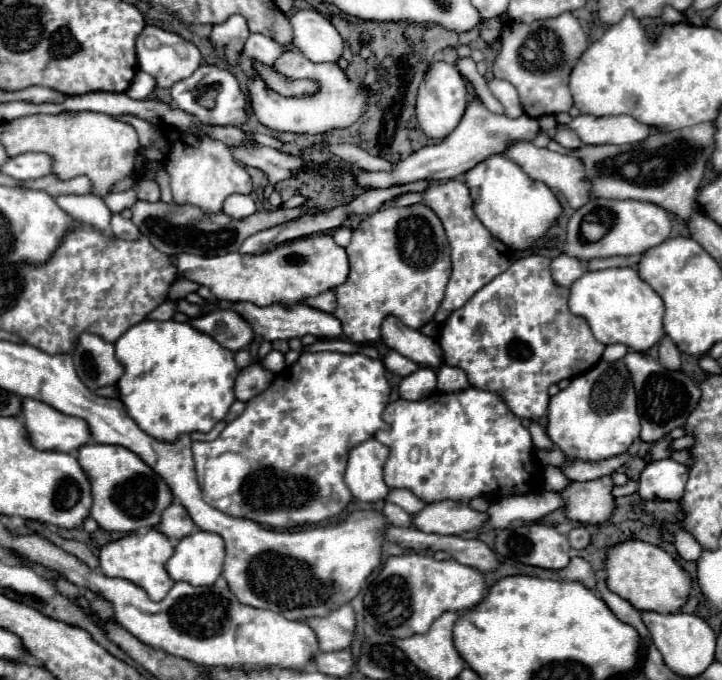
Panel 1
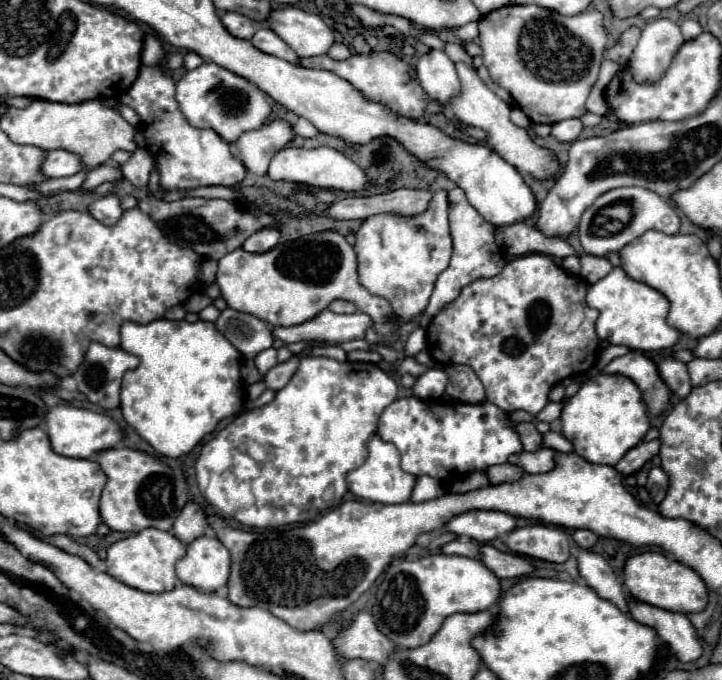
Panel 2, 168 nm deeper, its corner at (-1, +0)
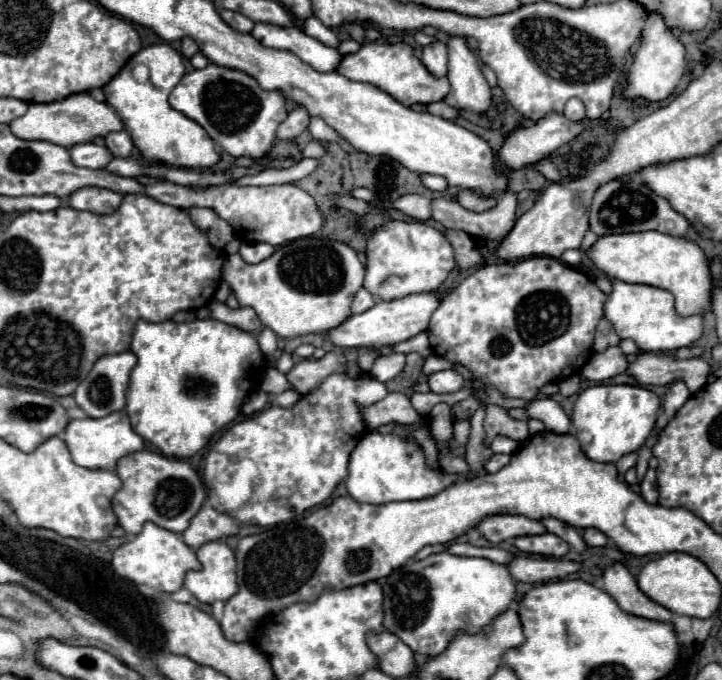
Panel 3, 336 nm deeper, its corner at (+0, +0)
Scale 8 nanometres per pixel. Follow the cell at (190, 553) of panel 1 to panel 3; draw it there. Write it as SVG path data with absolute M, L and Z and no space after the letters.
M207 542L197 550L197 558L203 564L201 570L185 576L185 588L203 604L217 600L229 600L237 594L237 566L233 550L221 542Z

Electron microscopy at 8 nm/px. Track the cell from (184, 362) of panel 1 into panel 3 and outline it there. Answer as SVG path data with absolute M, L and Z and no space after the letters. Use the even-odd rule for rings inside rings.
M139 320L133 332L131 352L139 358L137 366L131 372L127 406L125 412L131 418L133 430L143 436L151 446L161 450L165 456L189 458L199 452L213 434L223 430L240 415L245 396L253 390L253 362L265 362L263 352L259 350L257 338L241 328L229 326L219 320L193 320L193 322L147 322ZM189 380L203 380L209 386L205 390L187 390Z

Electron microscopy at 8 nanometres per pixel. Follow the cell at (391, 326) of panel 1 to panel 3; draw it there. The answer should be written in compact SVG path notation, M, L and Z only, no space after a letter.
M301 238L297 242L283 244L259 264L245 264L239 254L229 256L223 264L223 282L227 282L233 288L239 306L255 308L261 324L271 328L279 338L327 334L329 330L341 326L341 322L351 318L351 302L355 298L355 292L363 286L363 278L365 268L353 248L341 242L319 238Z

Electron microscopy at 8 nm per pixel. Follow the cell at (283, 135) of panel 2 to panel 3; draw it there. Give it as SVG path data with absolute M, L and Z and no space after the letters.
M297 106L295 110L289 112L287 120L279 126L279 132L277 132L277 138L279 140L291 140L291 138L297 138L305 128L309 126L309 114L303 106Z

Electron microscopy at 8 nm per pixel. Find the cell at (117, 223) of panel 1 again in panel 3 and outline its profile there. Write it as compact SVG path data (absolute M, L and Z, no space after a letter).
M81 188L69 196L69 206L95 214L111 214L119 208L123 196L105 188Z

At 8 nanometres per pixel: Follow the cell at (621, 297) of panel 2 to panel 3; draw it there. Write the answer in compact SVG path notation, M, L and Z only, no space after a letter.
M613 280L613 292L605 302L605 316L613 324L619 338L635 340L643 352L673 352L695 344L703 336L703 316L677 314L673 294L655 286Z

